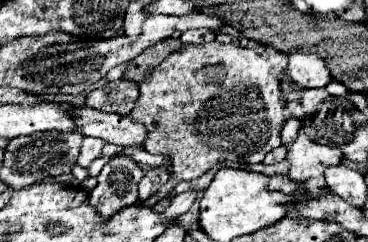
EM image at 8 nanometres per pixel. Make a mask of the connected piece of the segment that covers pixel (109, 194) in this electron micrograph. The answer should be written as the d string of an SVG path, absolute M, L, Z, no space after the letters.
M116 157L104 165L98 185L90 191L90 203L102 220L138 203L138 183L142 169L128 157Z

